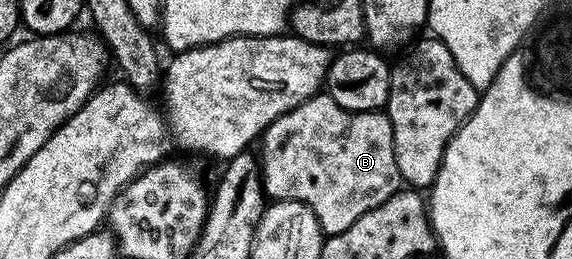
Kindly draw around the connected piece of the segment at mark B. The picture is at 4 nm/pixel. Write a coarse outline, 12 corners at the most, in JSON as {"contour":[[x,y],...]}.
{"contour":[[309,97],[263,132],[272,201],[327,236],[401,188],[386,111]]}

